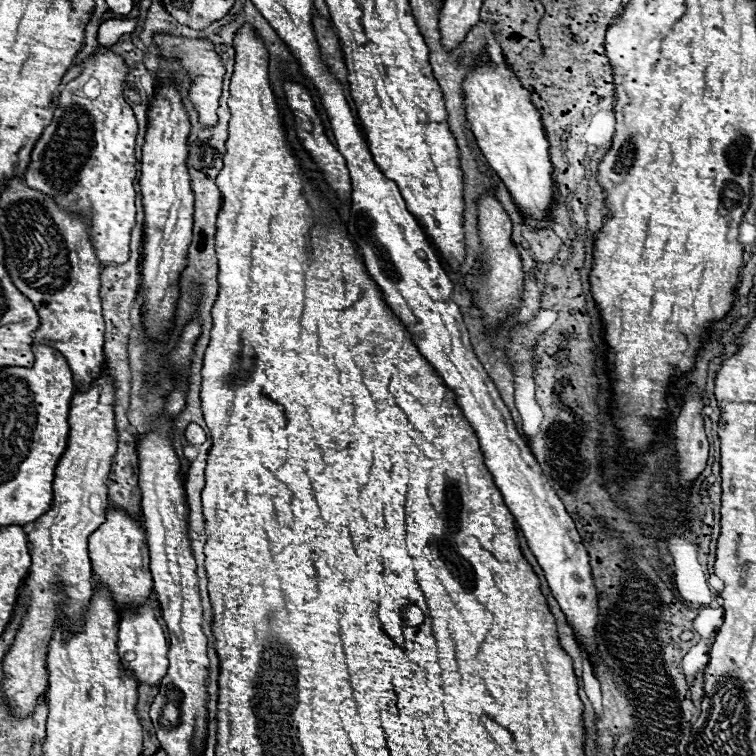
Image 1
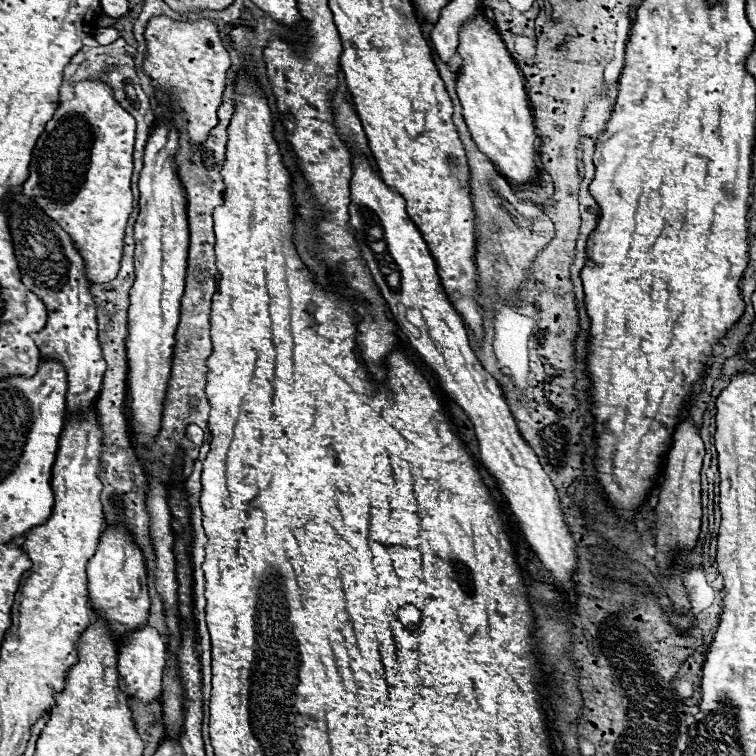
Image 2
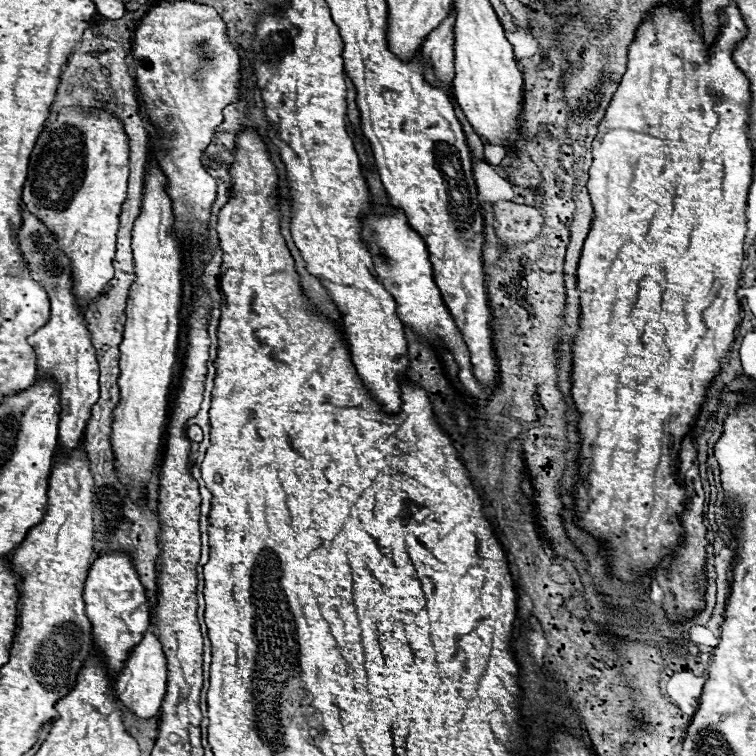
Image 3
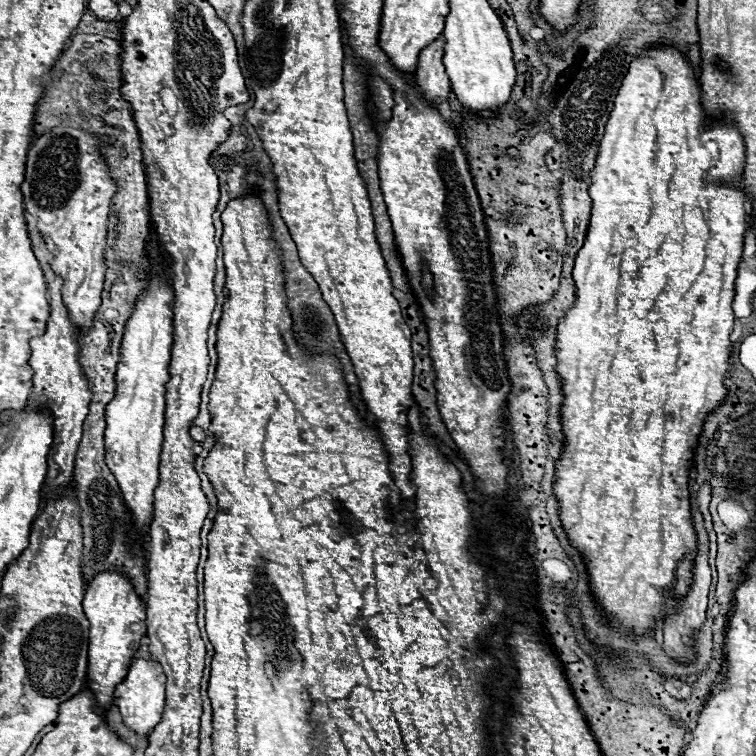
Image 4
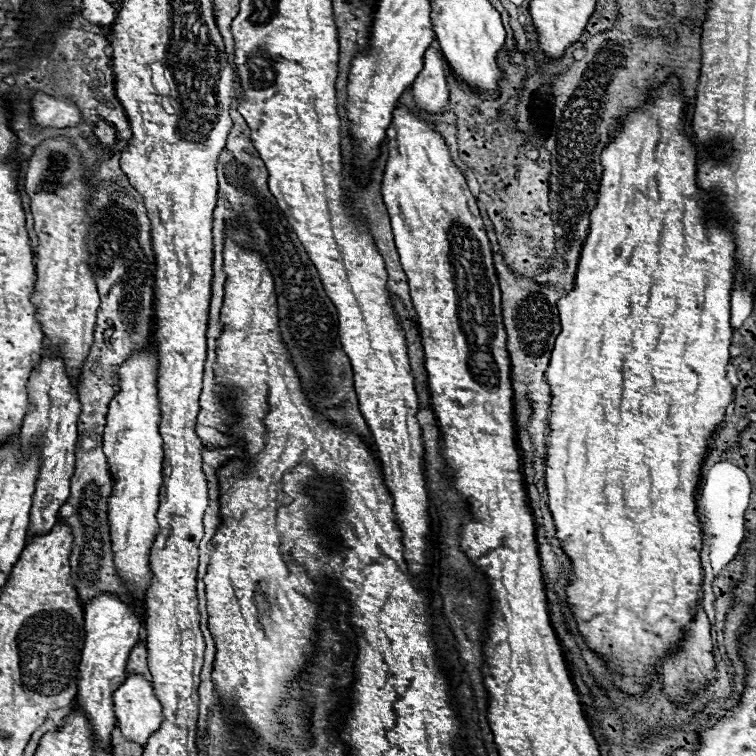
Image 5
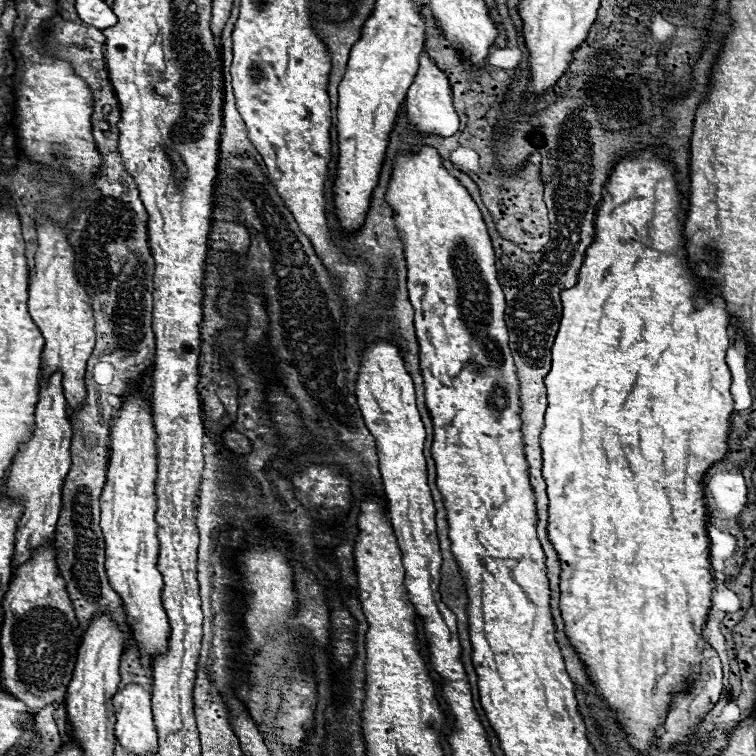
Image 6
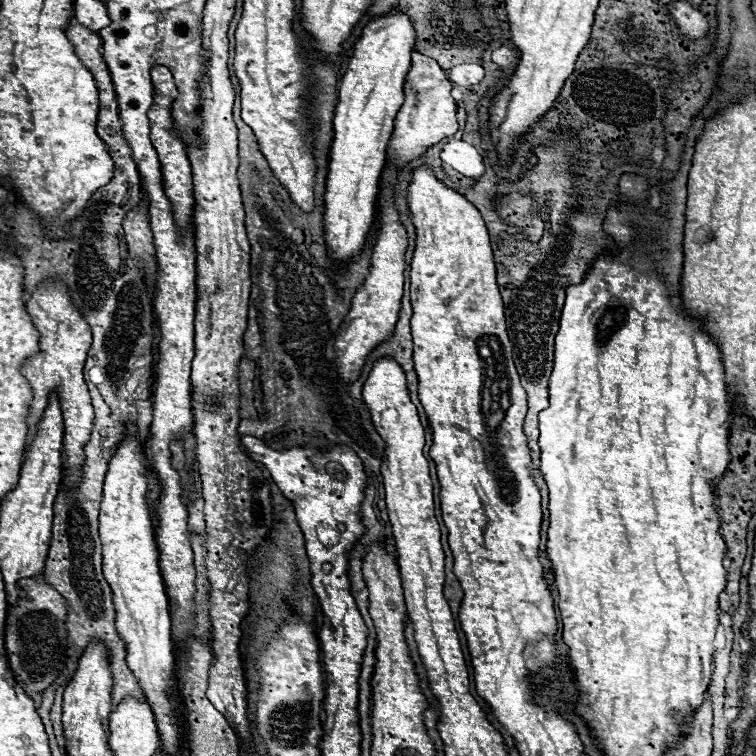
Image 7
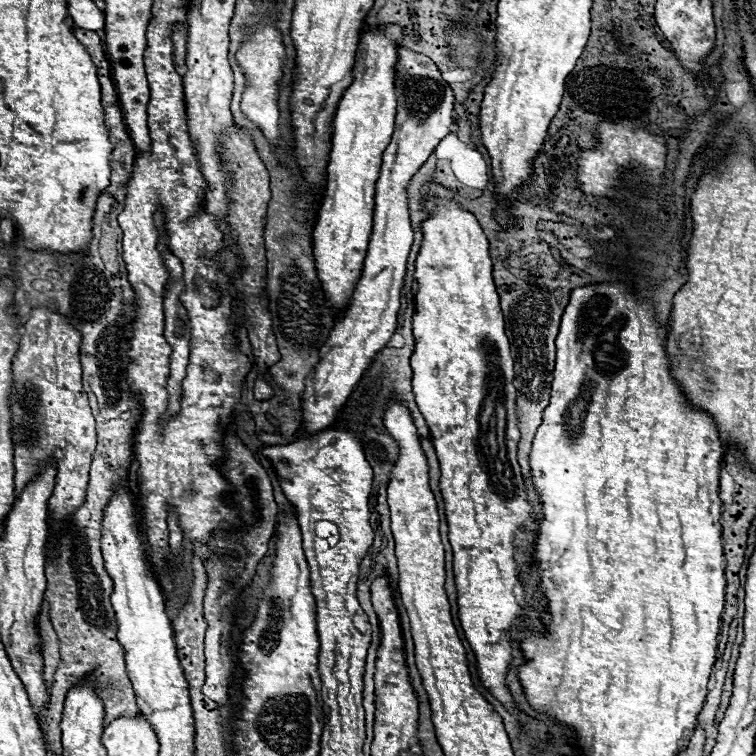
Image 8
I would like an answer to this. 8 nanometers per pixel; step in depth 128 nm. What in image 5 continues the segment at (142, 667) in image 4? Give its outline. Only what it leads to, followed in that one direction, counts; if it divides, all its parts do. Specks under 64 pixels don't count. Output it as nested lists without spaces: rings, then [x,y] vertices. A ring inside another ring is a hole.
[[[132,674],[112,698],[118,728],[124,738],[144,746],[162,722],[162,706],[152,692],[152,684],[146,678]]]

